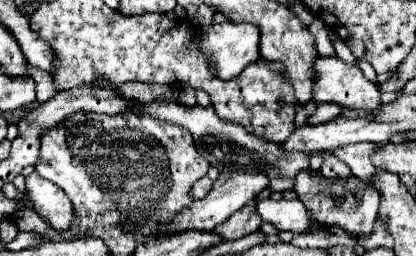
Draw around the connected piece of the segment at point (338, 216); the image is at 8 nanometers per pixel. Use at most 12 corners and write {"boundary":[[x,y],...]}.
{"boundary":[[298,173],[296,193],[324,227],[372,233],[380,193],[358,177]]}

